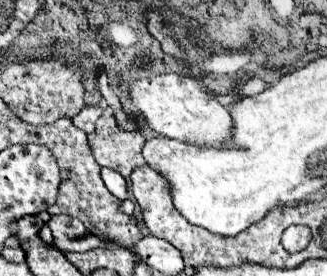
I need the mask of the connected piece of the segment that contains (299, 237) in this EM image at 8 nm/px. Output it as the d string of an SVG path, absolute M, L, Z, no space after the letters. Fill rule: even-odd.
M291 226L283 232L281 244L287 252L299 252L307 248L309 240L311 240L311 230L307 226Z

